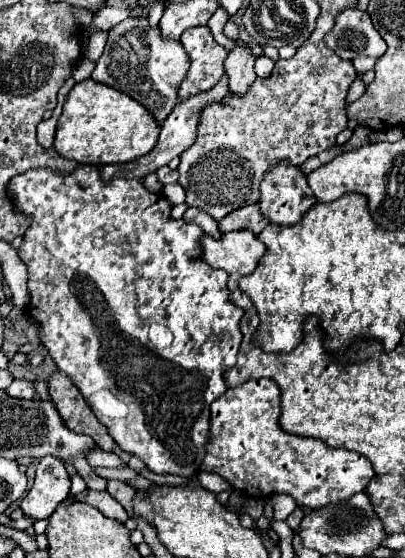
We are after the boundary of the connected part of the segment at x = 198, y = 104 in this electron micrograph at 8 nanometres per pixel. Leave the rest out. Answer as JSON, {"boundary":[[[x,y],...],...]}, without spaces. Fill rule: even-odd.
{"boundary":[[[223,75],[219,79],[219,83],[215,87],[211,87],[209,91],[203,91],[203,93],[197,93],[185,101],[181,101],[179,105],[175,105],[175,109],[171,111],[171,115],[163,121],[161,125],[161,135],[157,139],[157,145],[153,147],[151,153],[135,159],[135,161],[129,161],[129,163],[123,163],[123,165],[103,165],[103,177],[145,177],[149,173],[155,173],[155,169],[167,165],[173,157],[181,155],[185,149],[189,149],[193,145],[193,141],[197,139],[197,125],[199,125],[199,119],[201,119],[201,111],[207,107],[207,105],[213,105],[217,101],[221,101],[225,95],[229,93],[229,77]]]}

